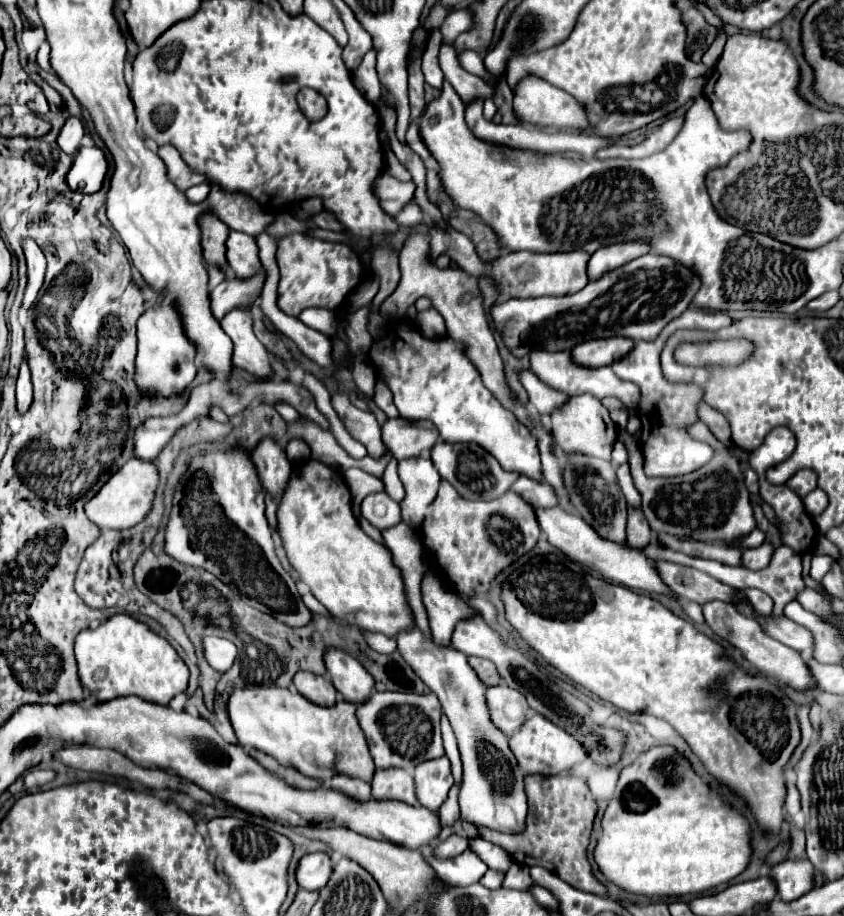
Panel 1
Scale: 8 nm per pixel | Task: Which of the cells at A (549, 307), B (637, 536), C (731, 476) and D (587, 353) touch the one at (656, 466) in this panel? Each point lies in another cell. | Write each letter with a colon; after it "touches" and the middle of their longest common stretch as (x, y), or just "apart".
A: touches (663, 328)
B: apart
C: touches (683, 474)
D: touches (625, 354)

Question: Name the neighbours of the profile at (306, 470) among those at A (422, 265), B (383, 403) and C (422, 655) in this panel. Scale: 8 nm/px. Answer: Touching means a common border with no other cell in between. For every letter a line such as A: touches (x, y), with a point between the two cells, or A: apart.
A: apart
B: apart
C: touches (404, 629)

